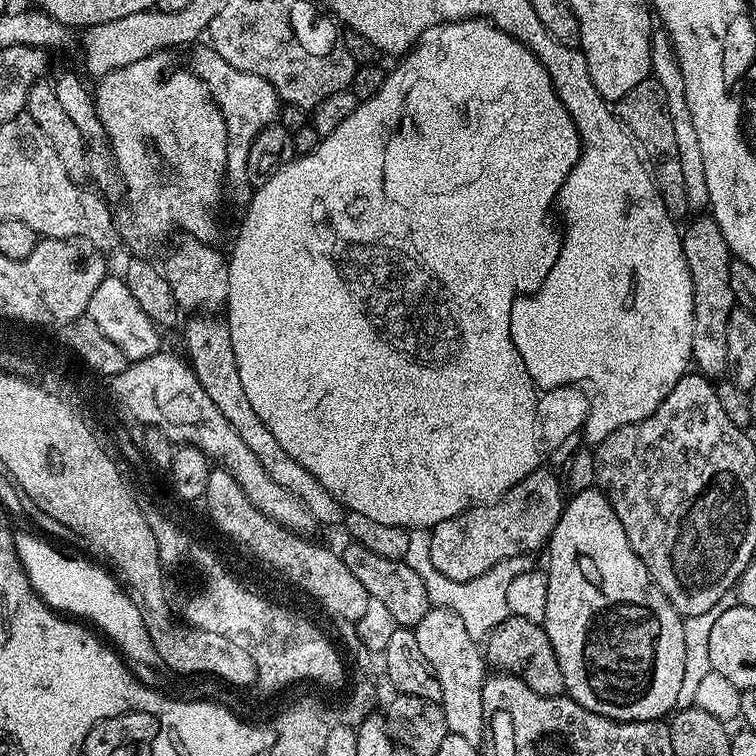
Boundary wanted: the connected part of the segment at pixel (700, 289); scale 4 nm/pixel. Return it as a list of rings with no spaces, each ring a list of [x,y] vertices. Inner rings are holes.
[[[700,214],[687,229],[683,229],[686,266],[690,266],[690,282],[694,286],[694,338],[692,339],[692,364],[695,371],[709,378],[724,376],[726,362],[726,329],[730,314],[738,307],[734,290],[730,290],[730,262],[734,259],[722,238],[722,230],[711,214]]]

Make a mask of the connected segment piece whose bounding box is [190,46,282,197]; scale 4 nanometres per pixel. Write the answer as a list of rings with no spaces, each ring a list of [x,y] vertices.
[[[211,46],[197,47],[192,56],[191,71],[196,77],[208,87],[208,93],[212,95],[212,101],[218,106],[222,118],[226,122],[226,134],[228,145],[228,167],[226,169],[226,180],[229,185],[236,187],[240,196],[247,197],[250,192],[248,183],[248,155],[254,138],[268,125],[277,123],[282,107],[282,101],[277,96],[274,86],[266,82],[266,78],[258,78],[258,74],[246,74],[230,62],[222,58]]]

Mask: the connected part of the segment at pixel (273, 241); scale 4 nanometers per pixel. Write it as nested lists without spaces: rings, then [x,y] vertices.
[[[479,18],[452,20],[449,24],[436,24],[433,28],[427,28],[416,39],[416,44],[411,50],[403,53],[400,62],[401,64],[393,72],[389,71],[385,75],[378,94],[374,94],[369,100],[359,101],[350,118],[346,118],[346,122],[341,122],[338,130],[323,137],[313,152],[297,155],[296,159],[282,166],[282,170],[278,170],[274,178],[259,185],[251,193],[247,201],[249,202],[248,213],[245,214],[244,221],[240,224],[240,233],[232,244],[232,254],[227,257],[229,294],[226,303],[226,311],[228,310],[226,323],[230,330],[230,342],[234,346],[234,358],[238,362],[238,374],[246,390],[246,399],[250,401],[254,414],[258,414],[258,418],[266,422],[270,434],[274,434],[274,438],[282,445],[282,450],[286,450],[286,454],[290,454],[294,462],[302,462],[302,466],[306,466],[306,470],[310,470],[310,474],[314,474],[314,478],[318,478],[318,482],[322,482],[322,486],[326,486],[326,490],[330,490],[330,494],[334,494],[334,498],[338,498],[338,502],[343,504],[348,512],[366,514],[366,518],[374,518],[374,522],[386,522],[386,526],[398,526],[409,530],[413,528],[431,530],[438,522],[446,522],[446,518],[462,516],[469,508],[475,508],[478,504],[491,504],[499,496],[509,492],[515,484],[522,482],[522,478],[529,476],[535,468],[545,467],[544,459],[551,452],[558,451],[575,432],[577,435],[583,429],[590,403],[589,397],[583,396],[576,388],[552,388],[549,392],[535,392],[532,389],[532,380],[528,377],[531,376],[529,369],[525,368],[510,338],[512,303],[517,296],[527,296],[533,290],[540,288],[542,282],[548,279],[550,270],[558,262],[562,236],[554,219],[554,205],[556,196],[563,189],[570,170],[574,170],[580,157],[580,130],[574,126],[574,118],[570,118],[563,100],[558,98],[556,83],[550,82],[548,65],[538,62],[538,58],[534,58],[529,48],[522,46],[519,40],[515,40],[501,28],[495,28],[489,20]]]

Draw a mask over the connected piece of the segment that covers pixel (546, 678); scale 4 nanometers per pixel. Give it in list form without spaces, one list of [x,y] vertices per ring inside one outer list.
[[[509,615],[486,638],[486,660],[492,664],[497,673],[507,674],[526,682],[534,694],[543,696],[563,696],[564,679],[562,666],[558,666],[558,658],[554,654],[554,646],[550,646],[550,638],[543,624],[535,624],[526,618]]]

